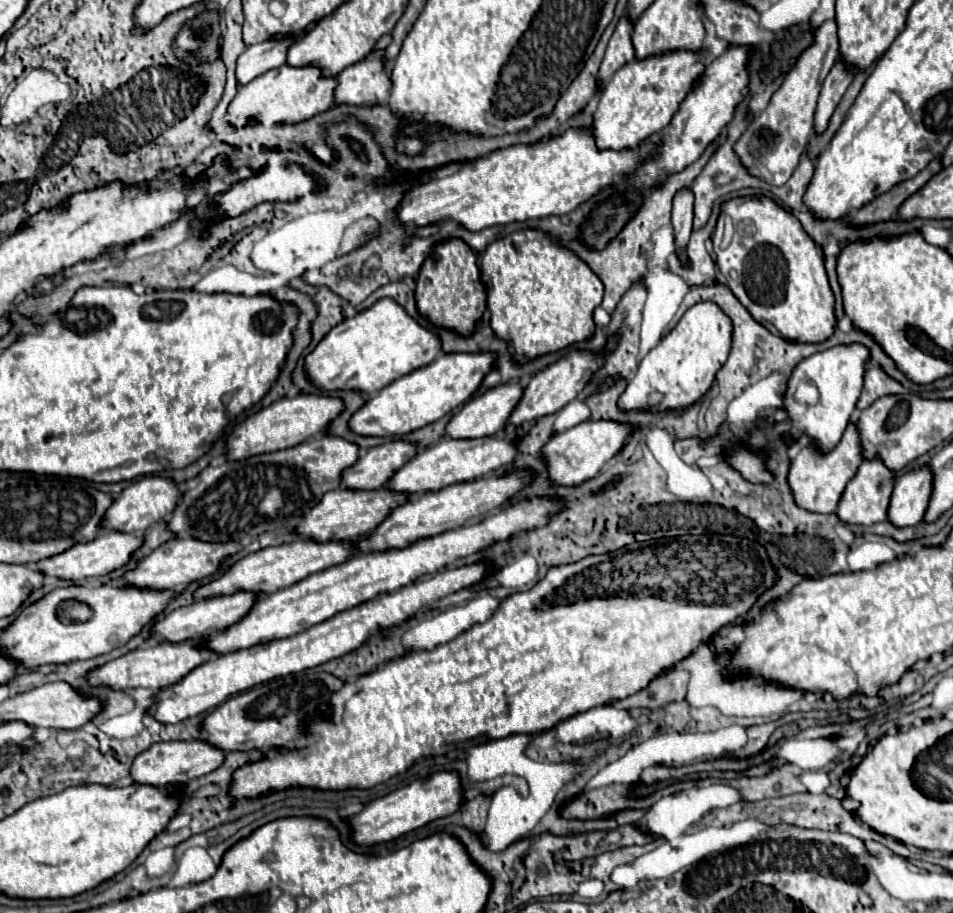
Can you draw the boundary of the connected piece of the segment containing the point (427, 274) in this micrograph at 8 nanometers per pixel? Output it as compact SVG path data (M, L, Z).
M450 239L436 247L420 269L416 283L416 307L424 319L436 327L450 329L462 337L478 325L486 311L486 293L480 283L480 269L474 251L460 239Z

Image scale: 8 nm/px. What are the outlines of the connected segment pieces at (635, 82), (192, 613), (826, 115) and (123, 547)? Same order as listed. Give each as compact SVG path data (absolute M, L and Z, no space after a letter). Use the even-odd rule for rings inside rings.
M672 51L626 63L600 91L600 103L590 125L596 147L614 151L636 149L646 139L660 135L670 125L686 93L698 83L702 71L704 55L690 51Z
M234 593L230 597L212 597L212 599L202 599L202 601L194 601L192 605L186 607L178 607L174 609L170 615L166 615L164 619L156 621L154 627L150 629L150 641L168 641L168 643L188 643L188 641L198 641L200 637L208 637L210 633L222 631L230 625L234 625L236 621L240 621L250 607L254 605L256 595L254 593Z
M838 61L832 67L832 71L828 73L828 77L826 77L826 81L822 85L820 97L818 97L816 113L814 113L814 133L816 135L822 135L828 129L830 117L832 117L838 101L842 99L844 91L852 83L852 77L854 77L854 71L848 71L842 61Z
M104 531L88 543L72 545L70 549L66 549L66 553L58 553L54 557L38 561L36 567L42 575L50 575L50 577L66 579L66 581L78 581L78 579L86 579L86 577L94 577L94 575L106 575L118 567L124 567L130 561L130 555L134 553L134 549L138 549L140 545L142 545L142 537L138 537L138 535Z

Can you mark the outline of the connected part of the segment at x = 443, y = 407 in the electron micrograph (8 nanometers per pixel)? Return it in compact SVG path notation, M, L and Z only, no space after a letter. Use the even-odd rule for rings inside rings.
M442 353L430 365L420 367L376 395L372 395L348 421L352 433L366 437L402 437L408 435L446 413L454 411L458 405L466 403L480 387L482 379L490 373L494 363L492 353Z

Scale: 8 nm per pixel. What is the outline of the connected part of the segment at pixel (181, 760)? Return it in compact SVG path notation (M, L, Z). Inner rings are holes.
M194 739L194 741L166 741L152 745L146 749L146 753L140 753L134 759L134 765L130 767L130 777L138 785L154 785L154 787L172 787L172 785L186 785L192 779L198 779L216 767L220 767L224 761L224 751L208 745L206 741Z

